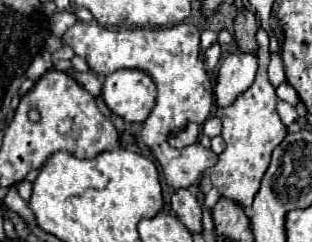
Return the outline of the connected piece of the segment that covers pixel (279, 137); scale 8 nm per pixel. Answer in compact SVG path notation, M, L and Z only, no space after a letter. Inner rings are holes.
M261 27L257 31L257 43L259 43L259 71L253 87L249 87L243 95L237 97L237 101L229 107L219 107L215 115L223 123L221 137L225 139L225 151L219 155L217 165L209 169L209 177L213 185L219 189L223 197L229 197L231 201L239 203L243 209L249 209L255 197L255 191L259 191L259 183L263 173L269 167L271 151L283 141L287 135L287 127L281 123L275 105L277 95L275 87L267 79L267 63L269 63L269 33Z

